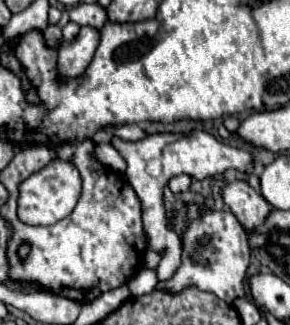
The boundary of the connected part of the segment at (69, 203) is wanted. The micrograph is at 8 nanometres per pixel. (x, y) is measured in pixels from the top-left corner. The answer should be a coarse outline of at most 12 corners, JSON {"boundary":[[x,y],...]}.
{"boundary":[[62,160],[20,184],[18,218],[54,224],[80,198],[80,174]]}

